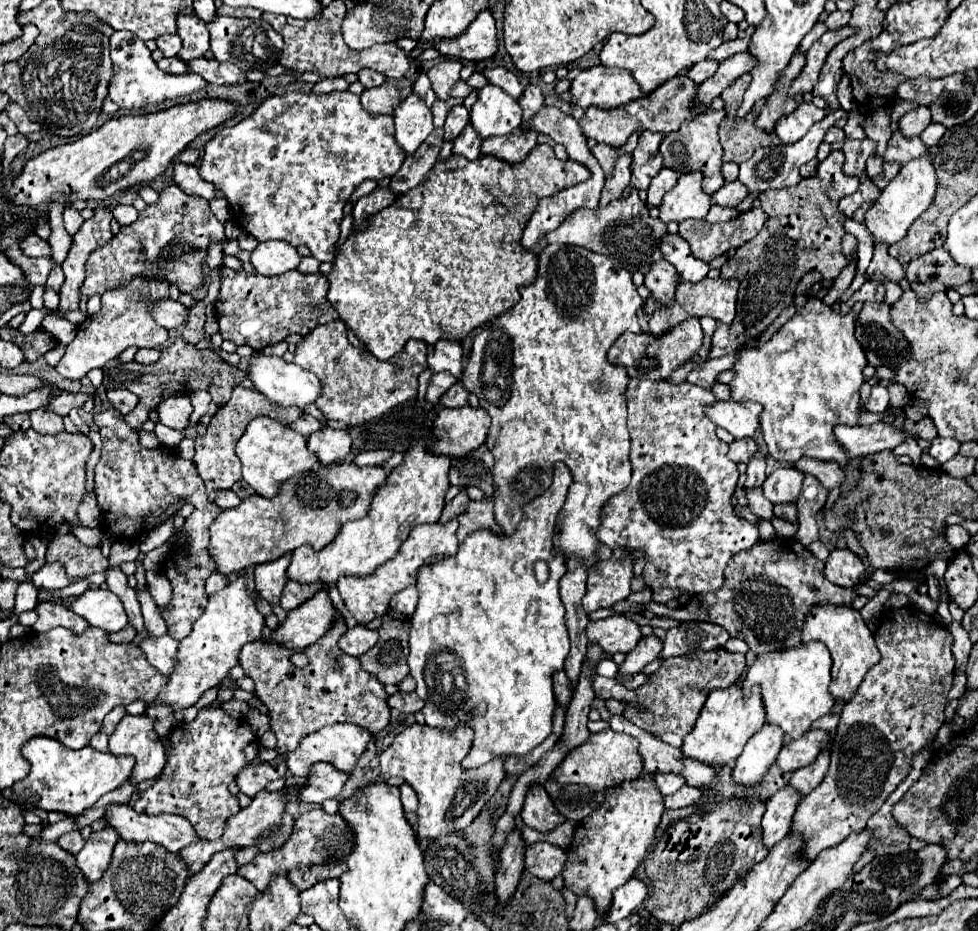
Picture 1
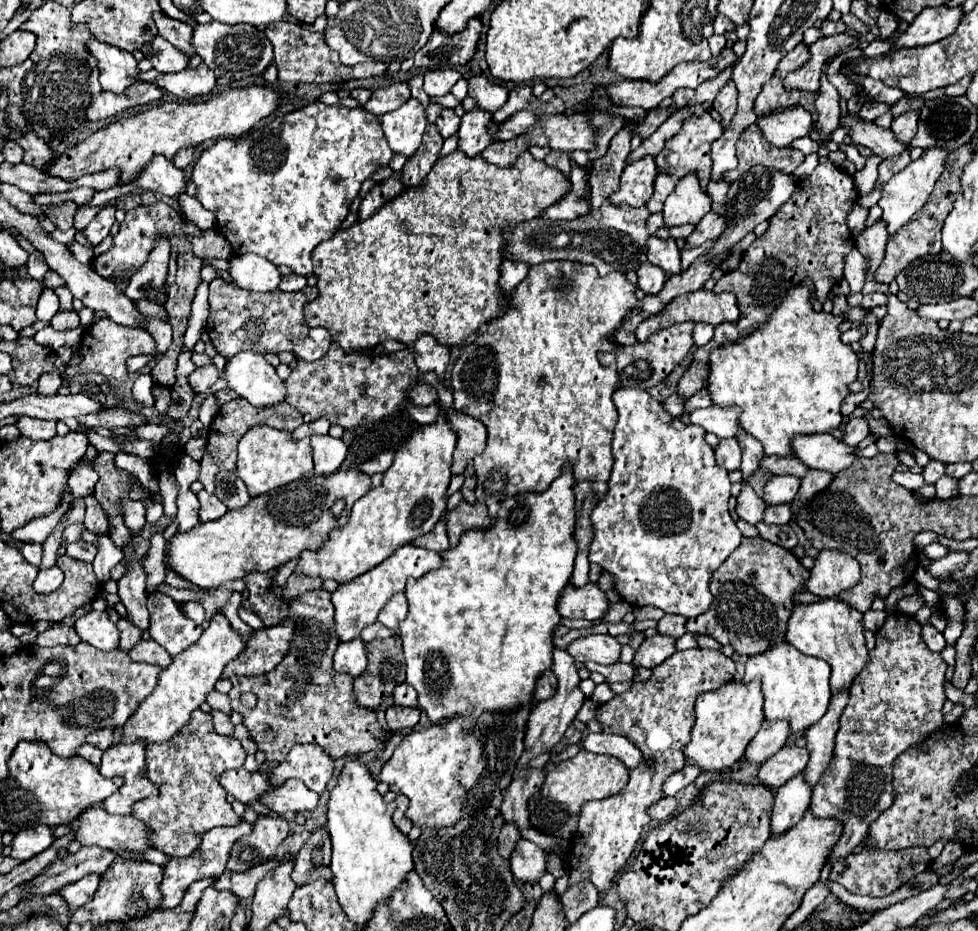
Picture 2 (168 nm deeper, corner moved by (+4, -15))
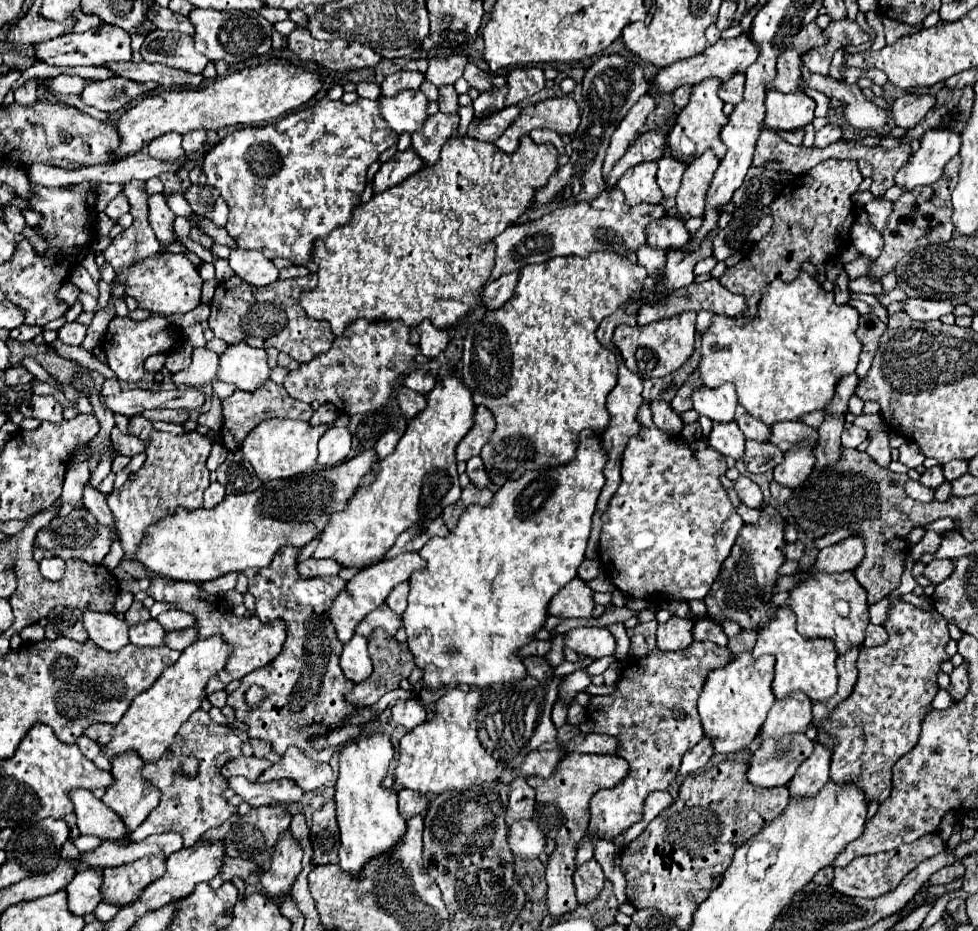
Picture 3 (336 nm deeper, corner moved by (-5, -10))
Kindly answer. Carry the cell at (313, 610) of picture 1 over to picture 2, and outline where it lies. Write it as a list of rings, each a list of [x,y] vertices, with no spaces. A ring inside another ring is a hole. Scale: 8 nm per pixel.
[[[285,618],[277,626],[253,630],[253,634],[245,642],[245,650],[231,660],[221,678],[231,676],[257,676],[271,672],[289,652],[289,644],[293,640],[293,620]]]

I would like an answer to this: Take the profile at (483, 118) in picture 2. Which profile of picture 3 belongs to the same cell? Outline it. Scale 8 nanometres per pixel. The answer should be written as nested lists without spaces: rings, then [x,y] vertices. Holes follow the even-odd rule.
[[[502,87],[498,91],[480,93],[480,97],[474,101],[474,119],[484,119],[486,115],[494,115],[502,111],[506,93],[508,93],[508,87]]]

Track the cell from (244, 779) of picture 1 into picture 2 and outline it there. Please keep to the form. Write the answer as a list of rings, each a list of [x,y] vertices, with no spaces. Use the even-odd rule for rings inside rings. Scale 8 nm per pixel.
[[[245,768],[223,772],[219,778],[219,784],[243,804],[257,800],[257,796],[261,796],[261,792],[267,792],[273,788],[267,782],[265,772],[247,772]]]

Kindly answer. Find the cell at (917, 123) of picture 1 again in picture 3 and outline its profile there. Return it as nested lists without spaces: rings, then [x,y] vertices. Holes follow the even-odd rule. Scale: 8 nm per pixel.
[[[904,95],[892,103],[892,119],[902,129],[916,127],[932,109],[934,97],[930,95]]]

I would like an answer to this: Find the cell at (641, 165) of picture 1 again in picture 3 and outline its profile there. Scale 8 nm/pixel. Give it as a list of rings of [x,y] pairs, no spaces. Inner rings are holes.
[[[646,161],[626,171],[626,175],[622,175],[616,187],[624,191],[628,205],[662,201],[662,191],[656,183],[656,169],[658,169],[656,161]]]

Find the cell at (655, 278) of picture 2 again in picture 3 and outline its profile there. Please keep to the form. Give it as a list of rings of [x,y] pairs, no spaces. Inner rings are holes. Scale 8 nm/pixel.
[[[644,245],[638,249],[636,255],[638,255],[638,263],[648,269],[650,277],[656,281],[662,281],[662,265],[666,265],[666,251]]]

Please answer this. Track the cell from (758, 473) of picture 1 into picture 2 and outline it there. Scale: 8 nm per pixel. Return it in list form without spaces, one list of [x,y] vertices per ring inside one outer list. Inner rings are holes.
[[[741,432],[741,434],[737,436],[737,442],[739,442],[741,454],[743,454],[743,464],[741,464],[743,478],[749,478],[751,472],[757,470],[757,464],[759,464],[761,456],[763,456],[763,448],[761,448],[761,444],[759,444],[753,436],[749,436],[747,432]]]

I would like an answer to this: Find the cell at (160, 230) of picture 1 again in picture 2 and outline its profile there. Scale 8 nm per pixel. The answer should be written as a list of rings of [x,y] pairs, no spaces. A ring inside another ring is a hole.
[[[155,202],[149,206],[139,206],[131,212],[127,212],[125,220],[119,226],[119,234],[113,238],[113,246],[97,256],[93,260],[93,270],[99,272],[99,276],[103,278],[115,278],[115,276],[131,276],[137,268],[141,268],[141,264],[145,264],[155,238],[157,236],[199,236],[201,230],[195,228],[195,224],[187,222],[179,212],[175,212],[171,206],[163,204],[163,202]]]

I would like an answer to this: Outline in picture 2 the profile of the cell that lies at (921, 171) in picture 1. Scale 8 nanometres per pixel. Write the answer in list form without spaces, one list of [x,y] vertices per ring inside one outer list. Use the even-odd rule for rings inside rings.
[[[925,148],[921,158],[909,162],[907,168],[903,168],[899,174],[895,174],[885,186],[883,186],[883,196],[879,200],[879,206],[883,208],[883,220],[887,222],[889,234],[893,236],[903,224],[907,224],[917,210],[923,208],[925,200],[929,198],[929,194],[933,192],[933,186],[937,182],[937,178],[941,176],[945,162],[947,162],[947,150],[943,148]]]

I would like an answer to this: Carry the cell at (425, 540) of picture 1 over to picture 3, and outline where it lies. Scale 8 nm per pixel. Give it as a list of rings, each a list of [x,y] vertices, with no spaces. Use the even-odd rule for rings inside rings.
[[[412,551],[412,553],[404,553],[404,555],[396,555],[394,559],[384,559],[376,565],[370,565],[370,567],[364,567],[362,571],[358,571],[346,585],[346,589],[338,595],[338,599],[334,601],[334,605],[330,607],[330,619],[336,627],[336,633],[338,633],[338,639],[342,643],[346,643],[348,639],[352,639],[354,635],[354,629],[356,625],[374,609],[378,609],[386,597],[390,595],[390,591],[400,585],[402,581],[408,581],[410,579],[410,573],[412,571],[422,571],[426,567],[426,561],[420,557],[420,553]]]

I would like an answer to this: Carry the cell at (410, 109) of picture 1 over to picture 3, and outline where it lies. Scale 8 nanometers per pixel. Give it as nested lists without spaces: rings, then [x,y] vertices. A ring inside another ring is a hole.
[[[402,91],[396,97],[380,97],[380,113],[388,125],[398,133],[414,133],[422,129],[422,123],[428,119],[428,97],[418,91]]]

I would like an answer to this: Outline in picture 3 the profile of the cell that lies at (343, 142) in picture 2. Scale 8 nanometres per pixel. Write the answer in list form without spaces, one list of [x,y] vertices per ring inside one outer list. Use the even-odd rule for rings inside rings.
[[[324,97],[266,127],[232,131],[206,153],[202,169],[208,185],[220,191],[230,209],[226,231],[240,249],[256,249],[268,259],[284,257],[294,265],[306,265],[312,261],[316,239],[326,239],[336,227],[350,223],[352,211],[360,205],[360,195],[366,187],[368,167],[382,151],[396,143],[398,135],[390,131],[386,119],[378,115],[378,101],[358,99],[346,105]]]

